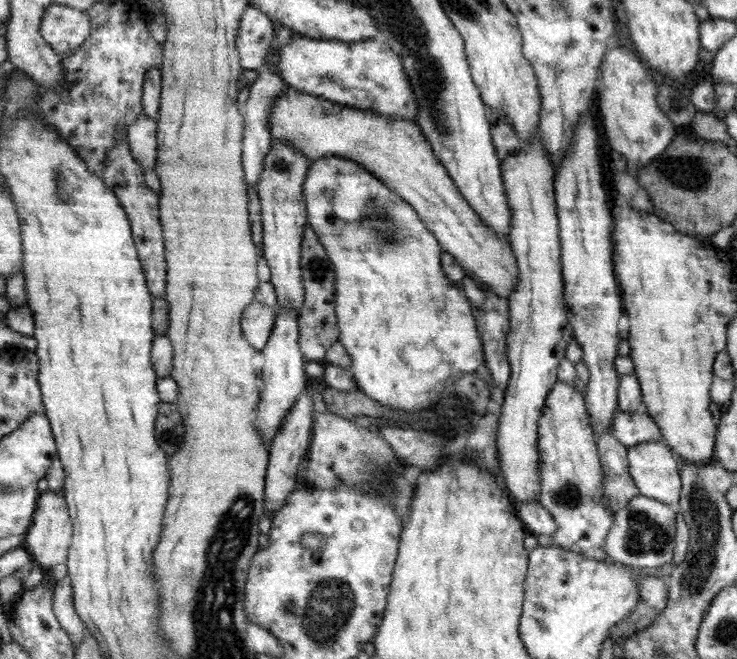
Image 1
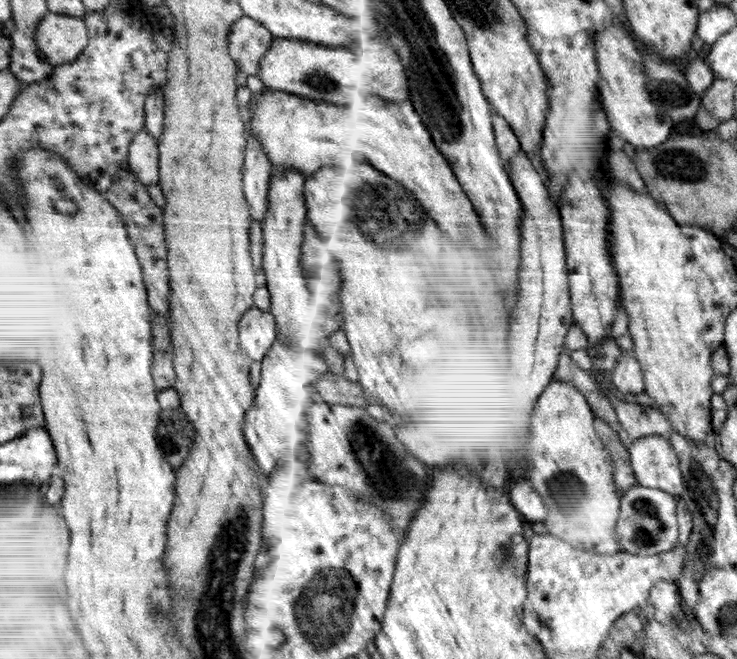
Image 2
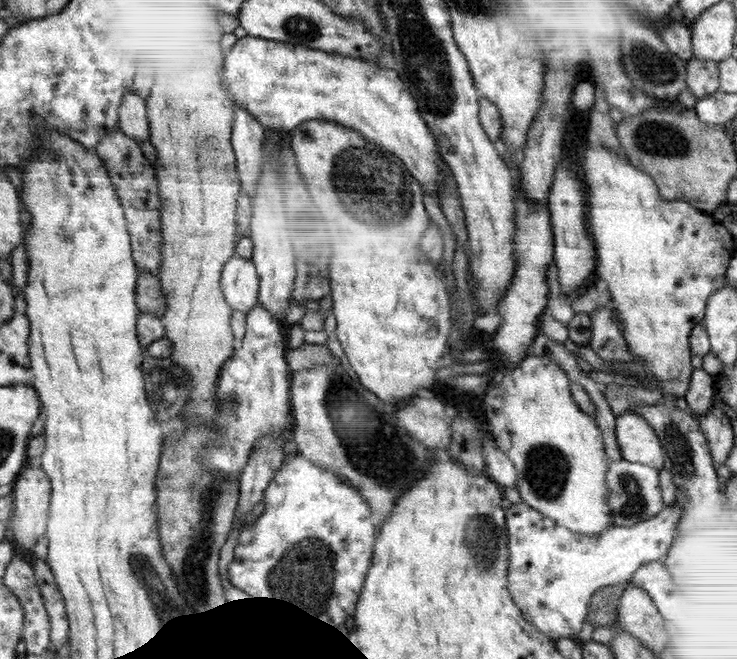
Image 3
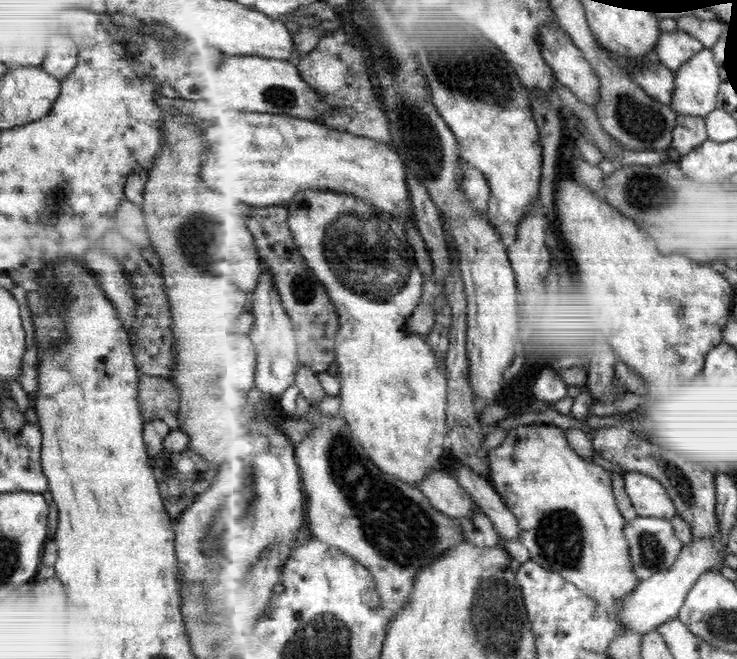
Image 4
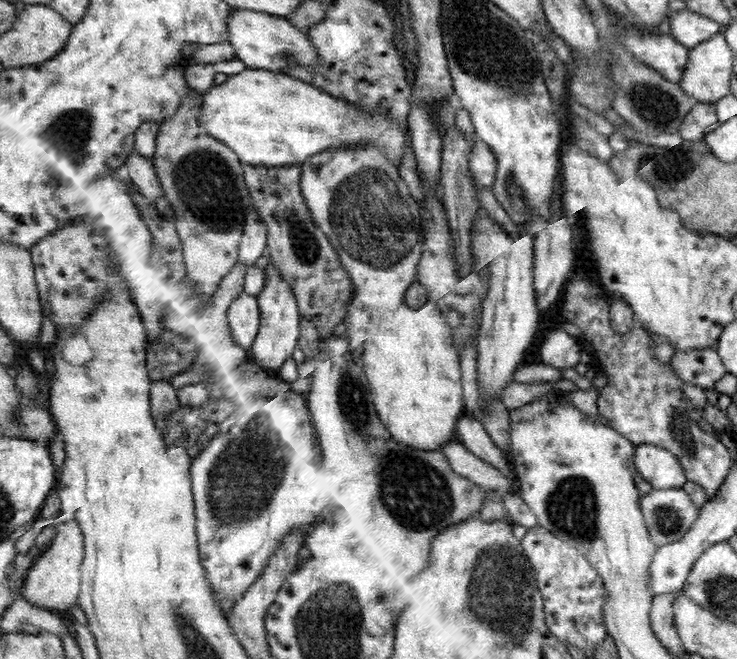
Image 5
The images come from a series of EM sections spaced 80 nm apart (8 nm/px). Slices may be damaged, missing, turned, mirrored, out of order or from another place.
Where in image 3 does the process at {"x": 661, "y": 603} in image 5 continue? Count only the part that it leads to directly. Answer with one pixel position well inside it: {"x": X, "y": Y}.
{"x": 637, "y": 612}

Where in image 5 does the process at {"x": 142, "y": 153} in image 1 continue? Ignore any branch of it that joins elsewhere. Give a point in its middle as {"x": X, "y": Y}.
{"x": 142, "y": 173}

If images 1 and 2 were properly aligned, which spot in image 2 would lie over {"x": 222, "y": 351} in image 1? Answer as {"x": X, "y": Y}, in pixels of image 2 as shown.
{"x": 221, "y": 360}

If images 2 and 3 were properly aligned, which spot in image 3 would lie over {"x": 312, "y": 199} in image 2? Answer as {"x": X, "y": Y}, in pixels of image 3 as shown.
{"x": 297, "y": 151}

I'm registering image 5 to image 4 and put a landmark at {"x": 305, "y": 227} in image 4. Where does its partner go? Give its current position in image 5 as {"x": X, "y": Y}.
{"x": 313, "y": 191}

